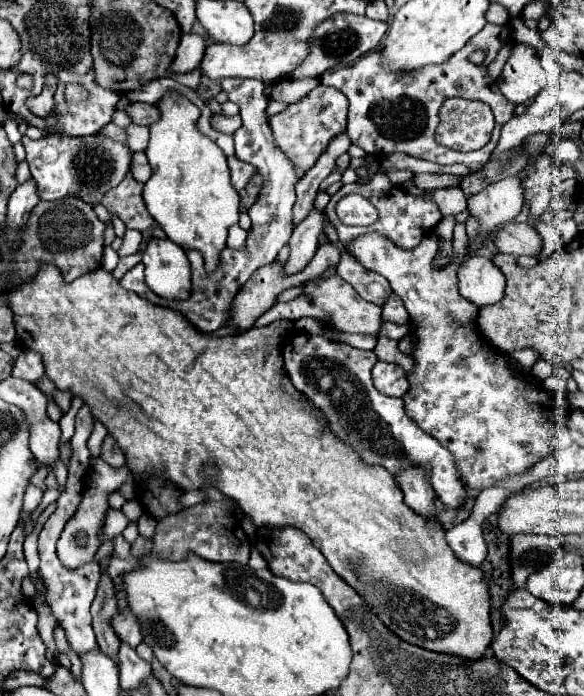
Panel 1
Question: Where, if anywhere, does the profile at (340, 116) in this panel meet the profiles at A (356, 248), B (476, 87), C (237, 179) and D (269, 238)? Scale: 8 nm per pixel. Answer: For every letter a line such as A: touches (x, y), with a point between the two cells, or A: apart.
A: apart
B: touches (345, 98)
C: apart
D: touches (280, 149)

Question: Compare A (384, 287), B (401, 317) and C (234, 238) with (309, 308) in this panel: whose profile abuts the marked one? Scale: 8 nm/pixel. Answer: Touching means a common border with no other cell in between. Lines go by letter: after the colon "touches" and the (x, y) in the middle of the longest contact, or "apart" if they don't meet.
A: touches (356, 291)
B: touches (381, 313)
C: apart

